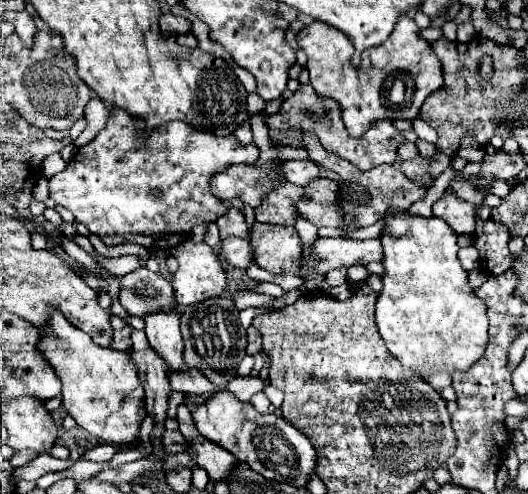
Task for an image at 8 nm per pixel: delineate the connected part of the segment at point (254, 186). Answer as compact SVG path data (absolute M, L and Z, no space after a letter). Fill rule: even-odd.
M269 160L263 166L227 166L227 170L211 176L211 194L219 200L241 198L241 202L245 202L247 206L257 208L265 194L269 194L275 184L281 184L285 180L283 174L279 174L279 166L283 166L283 160Z

